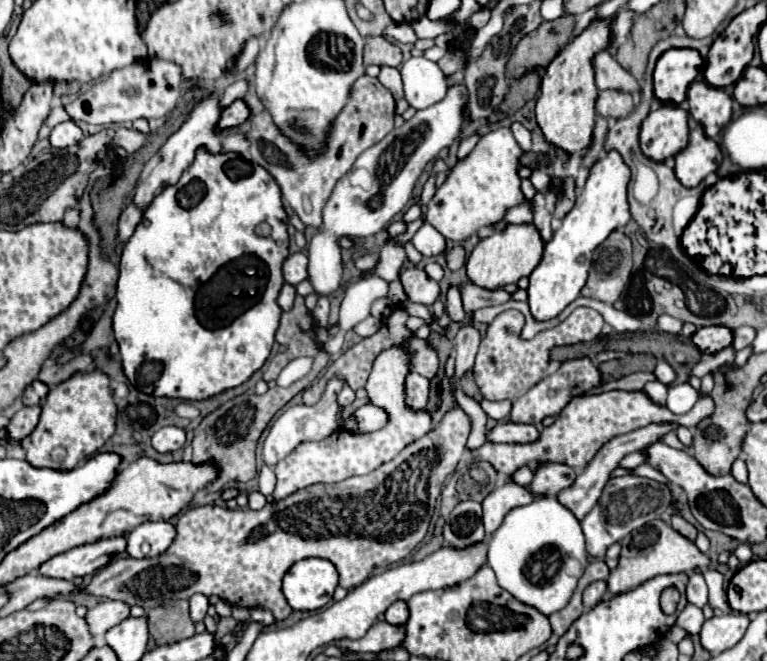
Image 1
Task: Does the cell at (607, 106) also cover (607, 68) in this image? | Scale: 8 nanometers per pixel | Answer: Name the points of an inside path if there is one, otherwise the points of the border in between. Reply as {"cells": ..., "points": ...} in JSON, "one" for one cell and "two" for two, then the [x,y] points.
{"cells":"two","points":[[598,90],[612,89],[615,91],[623,91],[624,94],[632,94],[635,96]]}

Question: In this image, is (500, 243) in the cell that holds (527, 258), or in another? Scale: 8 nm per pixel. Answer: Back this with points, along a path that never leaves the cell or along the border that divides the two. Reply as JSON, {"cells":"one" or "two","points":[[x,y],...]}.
{"cells":"one","points":[[517,247]]}

